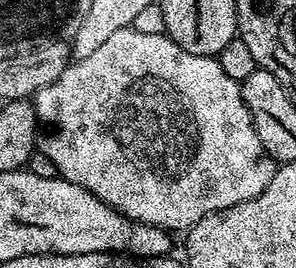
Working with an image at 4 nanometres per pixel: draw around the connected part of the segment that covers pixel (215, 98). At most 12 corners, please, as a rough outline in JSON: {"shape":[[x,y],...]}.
{"shape":[[114,31],[34,98],[38,149],[187,231],[274,179],[240,82]]}

